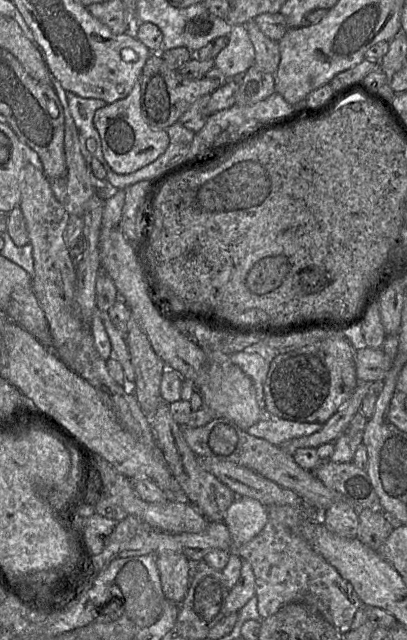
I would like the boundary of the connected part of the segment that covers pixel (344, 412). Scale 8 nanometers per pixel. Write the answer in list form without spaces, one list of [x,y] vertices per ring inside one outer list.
[[[359,382],[356,389],[322,426],[322,428],[307,436],[293,438],[281,445],[280,448],[293,454],[297,449],[304,447],[317,448],[322,444],[335,442],[349,424],[353,416],[360,411],[363,399],[370,383]]]

